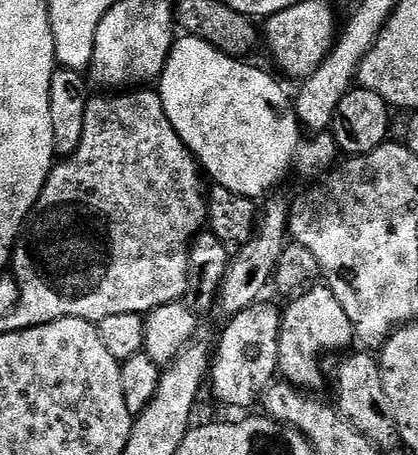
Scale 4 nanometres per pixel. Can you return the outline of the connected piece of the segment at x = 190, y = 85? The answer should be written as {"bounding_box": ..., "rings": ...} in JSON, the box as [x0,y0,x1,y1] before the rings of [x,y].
{"bounding_box":[158,35,302,199],"rings":[[[187,35],[181,38],[173,44],[164,72],[158,78],[158,92],[166,115],[176,134],[183,139],[203,172],[213,177],[211,180],[215,184],[243,197],[260,199],[291,171],[296,161],[302,126],[293,102],[270,74],[252,65],[244,65],[248,63],[228,56],[209,41]]]}

